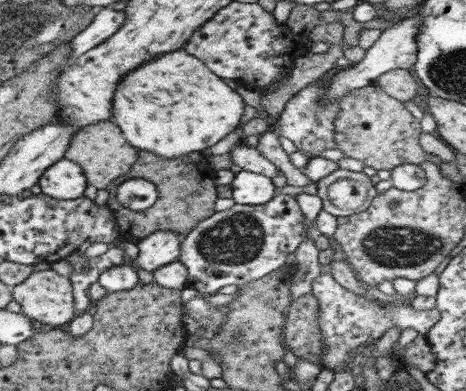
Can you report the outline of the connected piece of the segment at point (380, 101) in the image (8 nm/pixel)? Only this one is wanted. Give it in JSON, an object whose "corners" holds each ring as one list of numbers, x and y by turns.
{"corners":[[369,84,361,89,349,91,338,101,339,113,333,121,333,140,335,148,340,149,346,157,358,159,364,166,373,169,393,169,396,165,410,163,417,165,427,162,427,153,421,150,417,137,421,135,419,120,407,111,402,102,387,96,377,85]]}

